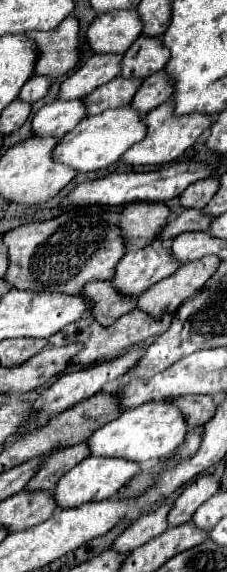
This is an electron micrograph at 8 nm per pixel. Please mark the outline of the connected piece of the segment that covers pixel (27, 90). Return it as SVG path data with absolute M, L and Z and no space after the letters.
M33 75L21 89L19 93L19 99L23 101L29 101L29 103L35 103L39 99L43 99L51 87L51 81L49 77L43 77L43 75Z

